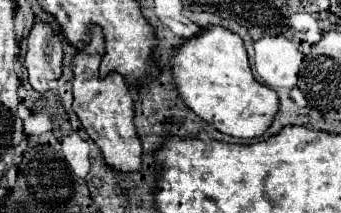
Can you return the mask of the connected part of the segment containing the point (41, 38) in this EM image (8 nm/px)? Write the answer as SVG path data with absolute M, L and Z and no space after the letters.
M35 20L27 38L25 66L29 72L29 82L37 92L49 90L49 82L61 76L63 42L59 34L53 32L49 22Z

